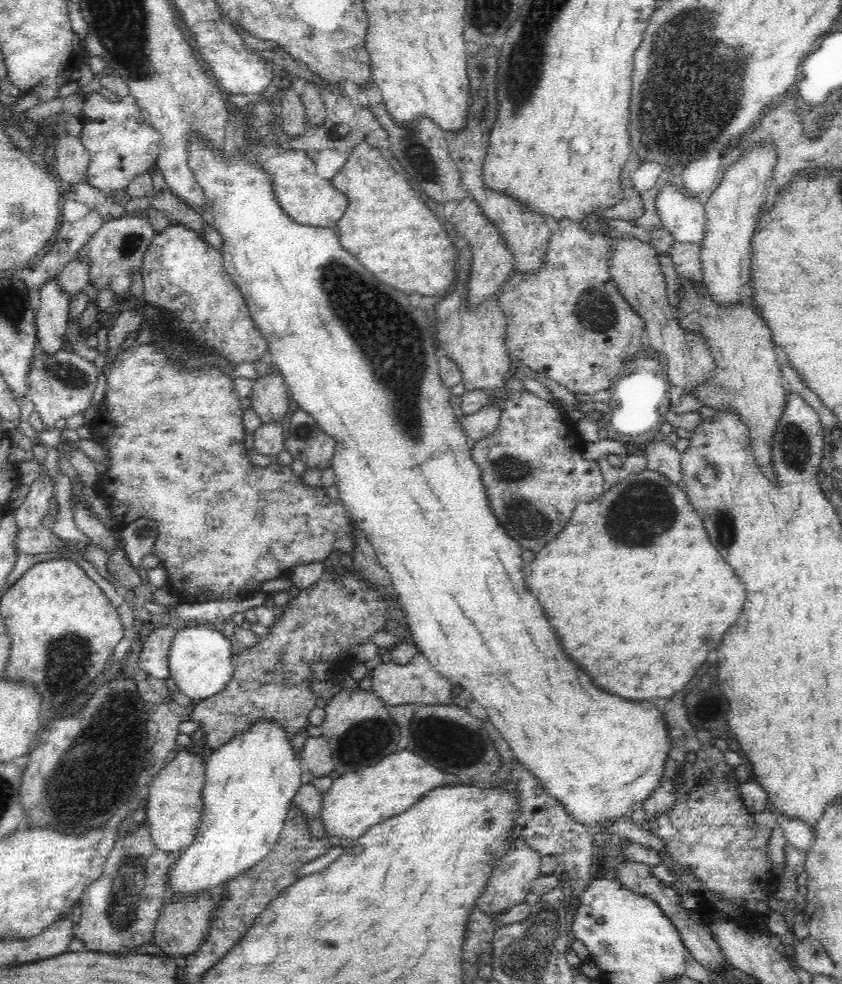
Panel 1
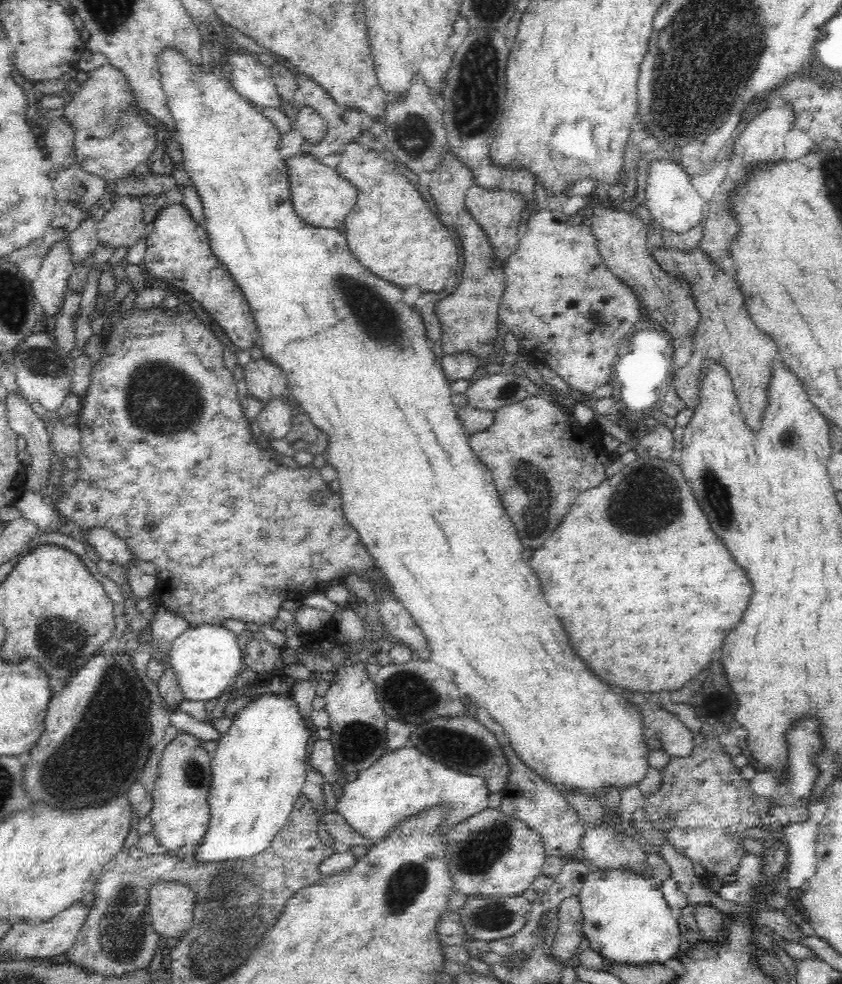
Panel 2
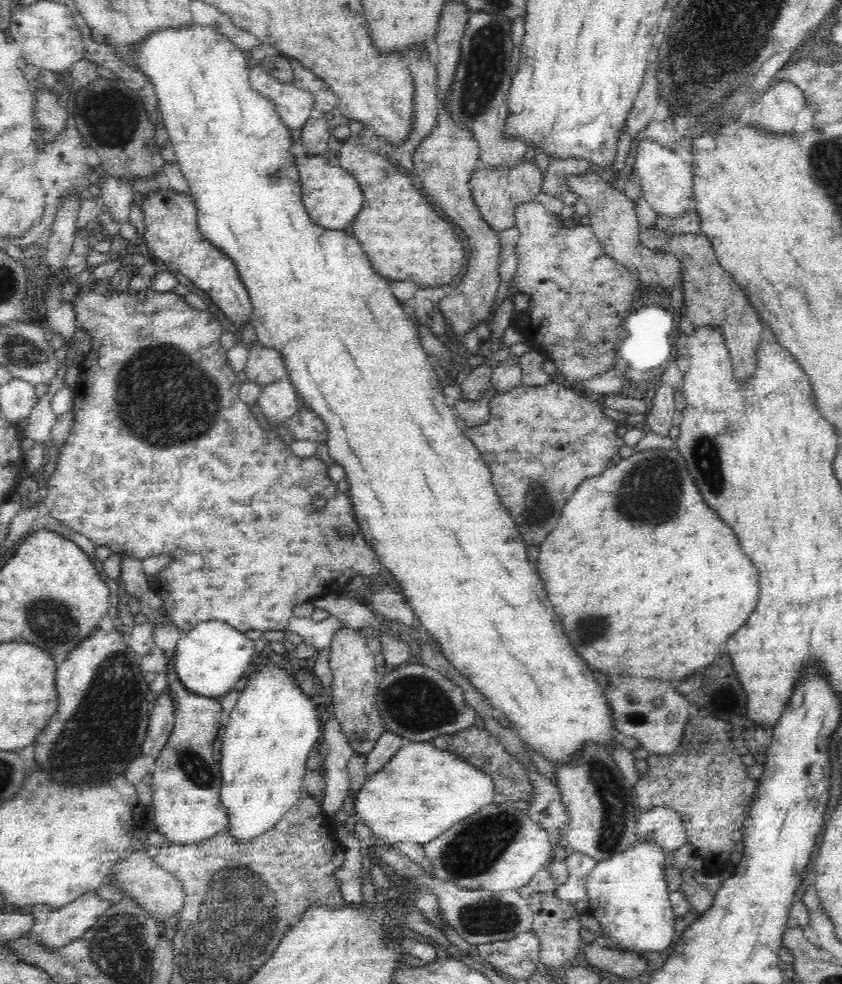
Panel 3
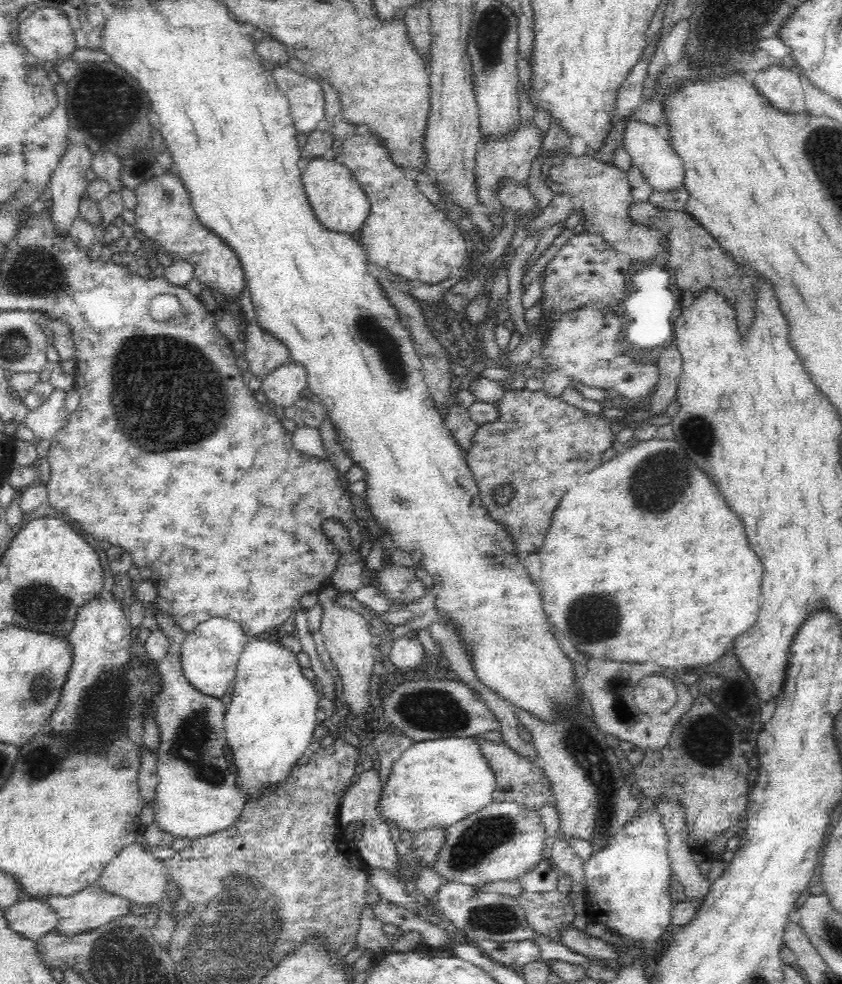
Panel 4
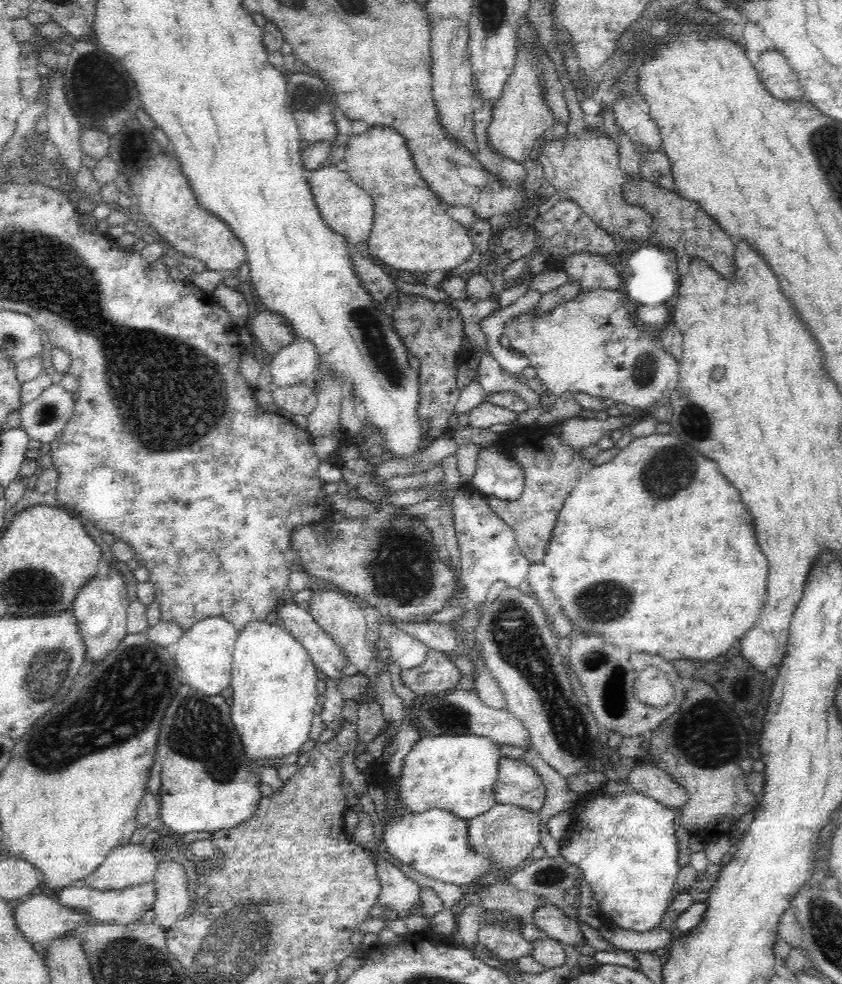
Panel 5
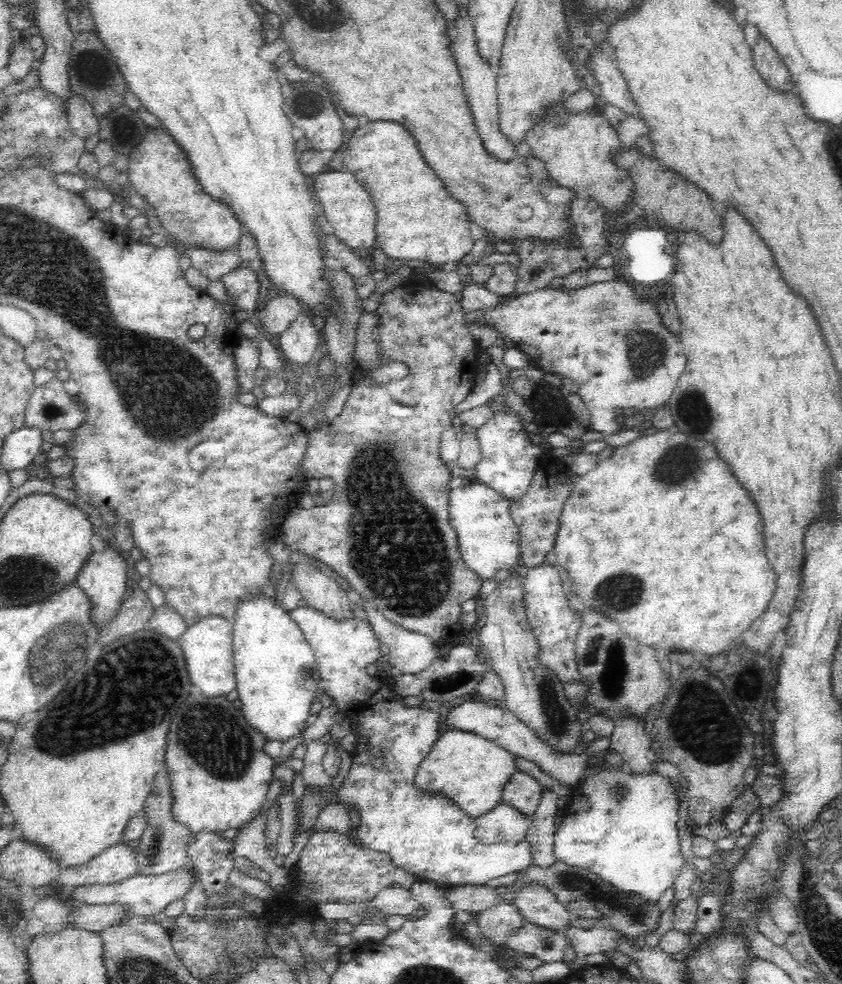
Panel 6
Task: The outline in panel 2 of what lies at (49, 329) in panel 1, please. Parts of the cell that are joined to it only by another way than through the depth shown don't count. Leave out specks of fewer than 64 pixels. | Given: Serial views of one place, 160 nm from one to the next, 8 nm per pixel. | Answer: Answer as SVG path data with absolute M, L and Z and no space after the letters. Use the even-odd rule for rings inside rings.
M60 237L42 257L42 267L32 284L36 304L47 317L55 318L61 311L66 286L75 262L69 239Z

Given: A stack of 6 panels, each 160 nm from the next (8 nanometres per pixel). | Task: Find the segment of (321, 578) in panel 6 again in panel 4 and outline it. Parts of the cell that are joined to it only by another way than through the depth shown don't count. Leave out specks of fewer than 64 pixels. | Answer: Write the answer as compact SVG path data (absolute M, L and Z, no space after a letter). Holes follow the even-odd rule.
M330 591L319 592L319 599L323 608L319 633L323 636L326 650L336 670L342 678L342 694L344 704L348 706L353 716L364 716L370 706L370 680L374 669L372 644L373 636L370 634L370 625L364 615L354 610L348 610L336 603Z

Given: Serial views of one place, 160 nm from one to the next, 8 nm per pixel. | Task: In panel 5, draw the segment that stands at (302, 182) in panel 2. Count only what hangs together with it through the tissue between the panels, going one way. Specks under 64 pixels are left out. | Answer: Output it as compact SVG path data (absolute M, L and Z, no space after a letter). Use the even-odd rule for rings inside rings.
M329 162L307 175L316 206L327 225L344 237L350 254L362 248L370 236L374 222L374 204L372 204L371 194L352 181L346 170L340 171L336 165Z

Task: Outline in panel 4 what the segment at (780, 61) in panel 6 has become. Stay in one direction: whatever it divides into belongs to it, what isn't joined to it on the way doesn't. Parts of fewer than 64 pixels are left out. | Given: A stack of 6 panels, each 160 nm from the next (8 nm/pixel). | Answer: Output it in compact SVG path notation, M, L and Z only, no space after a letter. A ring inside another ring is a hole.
M773 65L757 69L756 88L776 108L792 113L805 110L803 77L788 65Z

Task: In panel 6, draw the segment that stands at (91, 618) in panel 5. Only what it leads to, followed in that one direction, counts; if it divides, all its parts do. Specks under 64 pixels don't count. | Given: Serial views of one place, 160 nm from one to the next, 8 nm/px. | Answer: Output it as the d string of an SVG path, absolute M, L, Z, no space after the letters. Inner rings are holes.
M103 542L102 550L93 550L78 571L76 583L90 595L92 599L92 618L95 619L99 630L102 630L116 615L119 608L118 602L122 600L126 594L126 571L127 563L124 557L116 552L114 546L110 546L108 542Z

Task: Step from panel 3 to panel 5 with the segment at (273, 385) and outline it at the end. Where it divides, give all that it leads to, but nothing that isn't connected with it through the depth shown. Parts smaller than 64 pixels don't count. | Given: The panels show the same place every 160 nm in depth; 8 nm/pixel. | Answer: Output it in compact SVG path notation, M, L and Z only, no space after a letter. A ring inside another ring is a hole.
M295 338L270 360L272 382L276 386L298 386L318 366L318 351L310 339Z

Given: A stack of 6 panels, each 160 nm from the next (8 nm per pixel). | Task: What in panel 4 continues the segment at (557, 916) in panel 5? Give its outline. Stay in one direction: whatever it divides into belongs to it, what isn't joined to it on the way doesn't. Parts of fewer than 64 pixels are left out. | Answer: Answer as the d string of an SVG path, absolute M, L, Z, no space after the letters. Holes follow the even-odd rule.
M572 925L559 928L559 942L591 959L604 961L618 958L616 949L608 942L599 939L595 932L582 932Z

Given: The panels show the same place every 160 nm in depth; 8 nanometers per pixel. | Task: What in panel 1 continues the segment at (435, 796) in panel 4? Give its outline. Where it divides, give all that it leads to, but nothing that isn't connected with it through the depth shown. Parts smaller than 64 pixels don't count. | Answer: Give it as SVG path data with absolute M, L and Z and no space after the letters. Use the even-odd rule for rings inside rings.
M398 750L374 766L344 774L334 780L323 796L320 821L324 824L328 836L358 839L372 826L412 808L416 802L425 798L428 792L460 784L464 786L464 780L456 778L456 774L444 774L442 770L424 762L412 750Z

